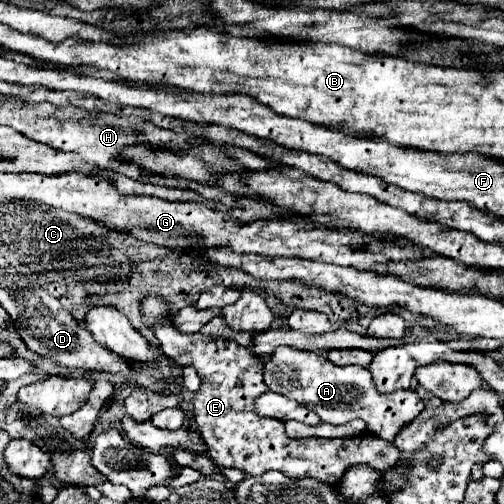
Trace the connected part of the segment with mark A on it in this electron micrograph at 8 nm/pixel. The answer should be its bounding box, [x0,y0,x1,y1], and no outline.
[263,346,423,442]

